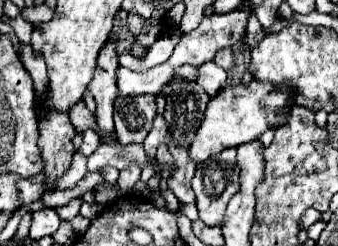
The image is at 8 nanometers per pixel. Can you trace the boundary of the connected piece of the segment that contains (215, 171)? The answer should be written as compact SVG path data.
M228 148L198 166L192 178L196 208L206 226L222 226L230 198L238 192L236 148Z

